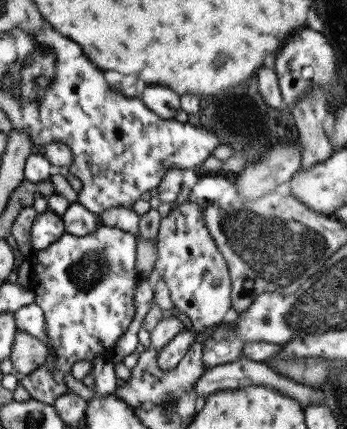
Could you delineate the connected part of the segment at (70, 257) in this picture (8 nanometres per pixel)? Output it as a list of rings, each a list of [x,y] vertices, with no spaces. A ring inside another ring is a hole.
[[[97,226],[90,234],[76,236],[63,232],[51,245],[39,249],[29,256],[33,261],[33,282],[30,285],[34,293],[34,302],[41,308],[46,332],[46,347],[52,347],[47,357],[35,371],[19,378],[30,400],[52,406],[59,395],[68,393],[63,377],[69,373],[75,361],[91,362],[107,349],[113,349],[117,339],[125,333],[127,325],[133,319],[133,289],[138,283],[139,275],[134,268],[136,260],[136,239],[134,234],[114,227]]]

